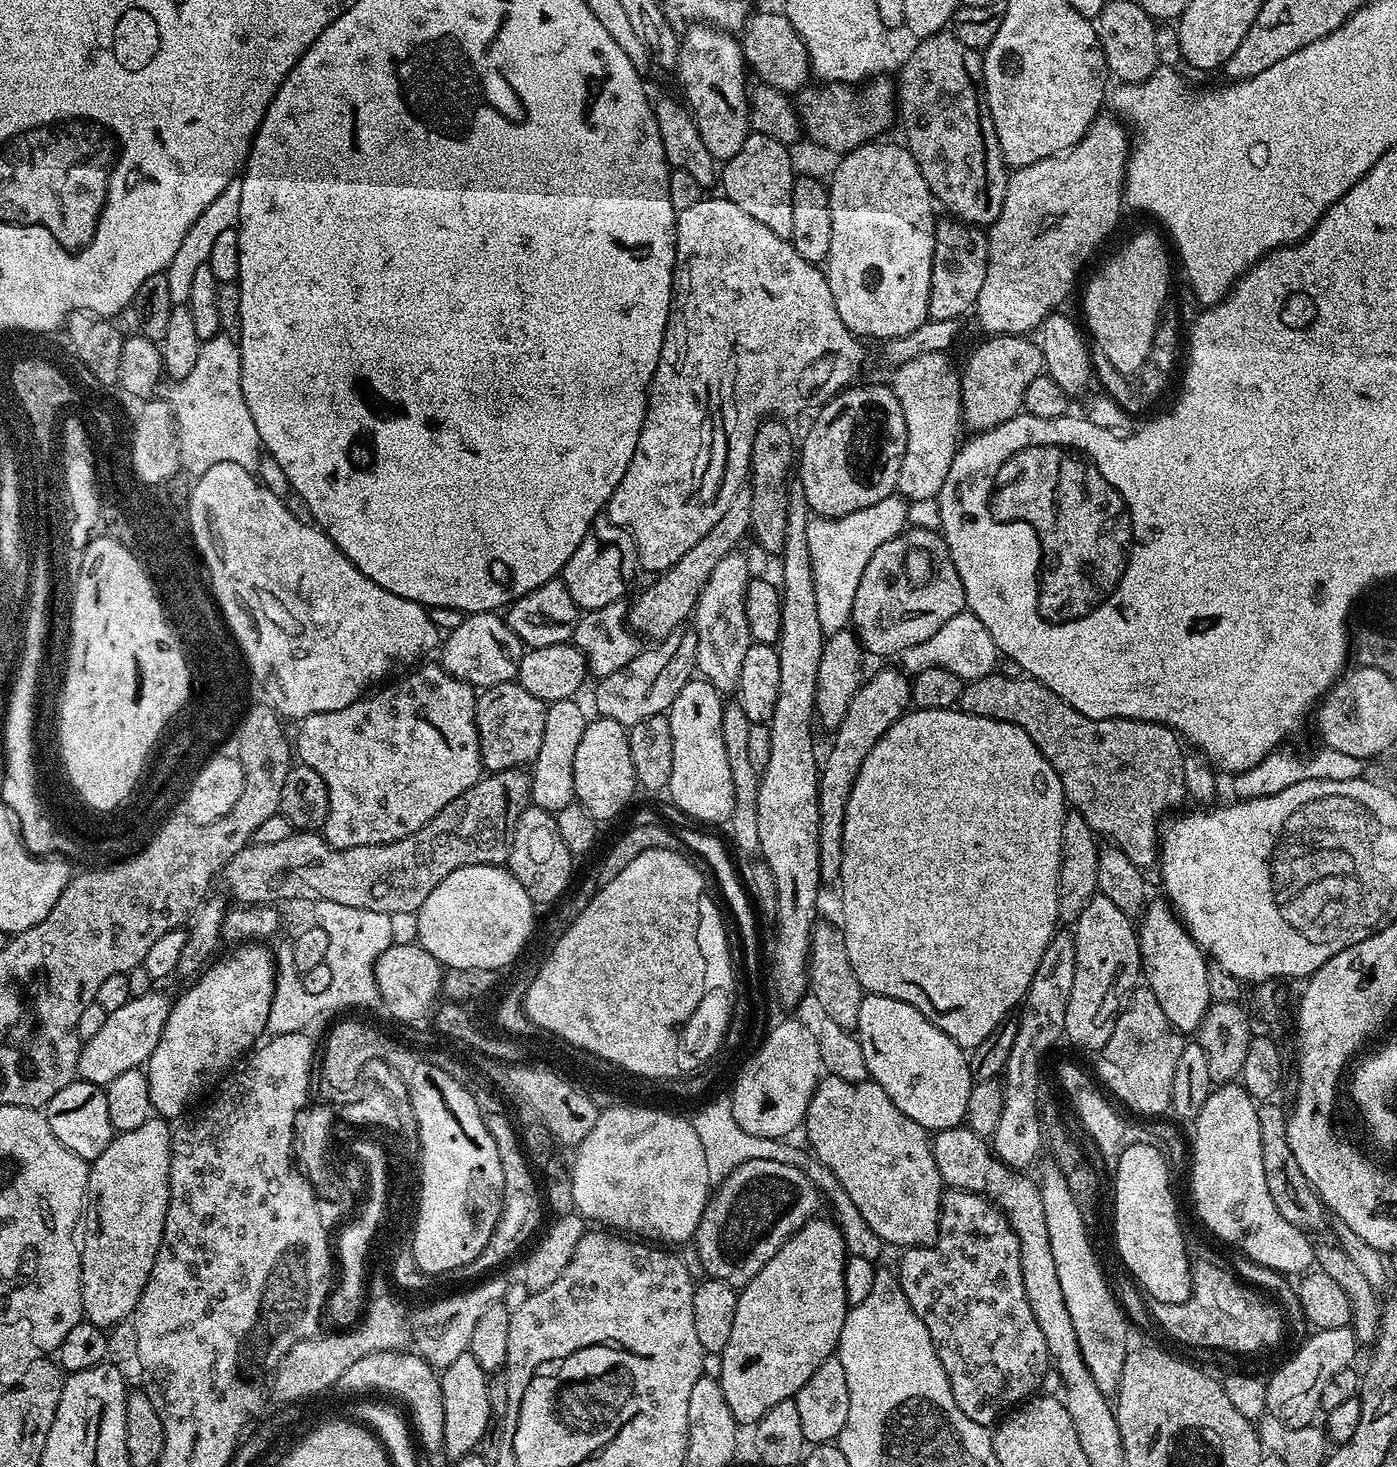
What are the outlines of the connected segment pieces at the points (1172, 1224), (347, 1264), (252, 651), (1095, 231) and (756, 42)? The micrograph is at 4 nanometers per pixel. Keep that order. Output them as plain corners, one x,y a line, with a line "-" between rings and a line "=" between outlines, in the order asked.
1132,1145
1123,1151
1114,1169
1116,1175
1116,1248
1120,1251
1120,1260
1132,1271
1132,1276
1149,1292
1148,1296
1158,1302
1182,1303
1191,1296
1192,1269
1186,1246
1183,1244
1182,1222
1176,1217
1176,1200
1172,1197
1172,1180
1168,1177
1168,1164
1164,1161
1165,1153
1150,1145
=
378,1176
378,1180
369,1180
367,1198
363,1201
356,1216
344,1225
342,1234
337,1236
334,1242
341,1257
337,1260
338,1277
329,1291
322,1317
323,1327
327,1331
345,1331
355,1327
363,1315
368,1300
364,1286
366,1266
370,1264
370,1252
367,1249
368,1240
372,1236
372,1230
374,1230
374,1226
380,1218
380,1210
382,1210
382,1180
380,1178
382,1176
=
219,462
216,466
211,466
210,470
206,470
205,473
197,475
191,487
192,492
187,497
188,531
194,548
194,543
196,543
197,549
195,548
195,551
202,561
203,567
204,564
208,567
208,578
206,577
206,580
208,584
209,582
212,583
213,593
211,592
211,595
218,605
219,615
222,617
231,639
235,641
242,653
242,660
247,671
248,668
252,671
253,678
260,683
261,690
268,695
266,697
267,703
281,717
296,716
295,718
303,718
310,714
342,710
353,704
355,700
361,699
373,686
419,665
427,657
424,656
427,652
433,651
432,653
435,653
437,651
442,640
442,633
439,628
434,626
432,613
425,605
414,602
410,598
402,598
398,594
378,586
378,582
366,578
366,574
362,574
362,570
358,570
358,566
354,566
354,562
350,562
350,558
346,558
343,550
327,534
321,532
319,527
313,526
311,523
308,523
309,525
303,524
284,505
285,501
281,497
270,494
270,490
266,490
251,471
235,465
234,462
=
1101,114
1097,116
1088,133
1082,137
1072,148
1061,152
1059,156
1042,158
1033,164
1027,164
1024,168
1015,169
1008,177
1006,186
1006,198
1002,202
1002,210
998,218
987,229
988,237
988,269
986,270
986,282
982,282
982,290
978,294
974,305
974,317
980,323
984,334
993,336
1018,336
1021,334
1032,334
1039,329
1046,317
1061,307
1060,303
1072,292
1072,283
1076,275
1084,268
1084,263
1096,252
1096,247
1111,234
1120,220
1120,204
1124,200
1124,172
1128,169
1128,153
1130,151
1129,129
1115,115
=
779,11
760,12
751,17
742,29
744,63
756,71
756,80
777,88
780,92
796,94
810,80
808,52
794,26

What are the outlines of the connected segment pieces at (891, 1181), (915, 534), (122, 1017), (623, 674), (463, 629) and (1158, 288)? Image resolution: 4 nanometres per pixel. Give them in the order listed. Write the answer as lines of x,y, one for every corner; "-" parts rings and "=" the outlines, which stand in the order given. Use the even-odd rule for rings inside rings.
825,1075
810,1098
802,1132
808,1135
813,1154
832,1171
865,1226
878,1239
897,1244
900,1250
935,1244
940,1234
942,1181
934,1162
929,1129
902,1114
875,1082
851,1084
837,1076
=
924,528
909,531
907,536
908,544
900,544
901,537
895,536
874,550
874,558
866,562
862,582
858,582
858,594
854,594
850,624
865,653
871,655
872,652
876,656
892,656
895,652
896,655
903,654
910,646
918,646
926,642
926,638
938,634
938,630
942,630
942,626
946,626
954,614
963,612
966,608
962,578
958,578
954,558
944,537
939,531
=
153,990
128,1000
126,1006
108,1013
102,1030
98,1030
94,1038
81,1043
76,1066
79,1079
107,1086
114,1082
114,1078
118,1078
118,1074
126,1074
126,1070
143,1069
154,1054
154,1046
158,1046
162,1038
162,1030
166,1026
172,1006
171,999
167,1000
159,990
=
677,630
666,639
653,643
652,648
645,647
622,670
614,670
614,674
603,677
596,688
596,712
601,716
618,722
623,728
633,728
642,718
659,716
667,713
674,698
694,676
696,663
695,631
=
473,612
465,615
458,630
443,637
438,660
444,671
454,678
471,684
477,690
483,690
507,680
516,680
525,651
525,644
520,641
518,634
514,634
514,630
510,630
503,615
496,612
=
1157,232
1130,237
1084,288
1087,335
1093,345
1102,348
1110,366
1127,374
1136,374
1146,362
1162,321
1160,311
1168,300
1168,252
1164,249
1165,237

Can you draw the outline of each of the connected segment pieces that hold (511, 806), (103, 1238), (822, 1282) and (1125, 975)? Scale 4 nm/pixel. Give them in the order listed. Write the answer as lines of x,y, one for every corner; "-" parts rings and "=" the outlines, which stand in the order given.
511,768
501,772
488,772
470,790
458,794
454,802
442,806
426,826
414,830
401,840
389,844
367,844
353,848
332,848
319,831
293,831
290,838
273,844
249,842
222,869
223,891
244,906
276,906
279,900
308,900
315,902
338,902
359,910
372,910
386,913
408,911
415,913
430,898
430,890
442,882
454,870
475,864
503,865
510,854
514,842
514,830
518,818
530,806
532,795
531,775
523,768
=
150,1118
138,1130
130,1130
113,1135
110,1146
102,1150
98,1159
91,1161
88,1170
88,1191
94,1197
96,1195
96,1233
93,1236
83,1237
82,1247
80,1248
80,1289
82,1290
82,1306
84,1307
84,1316
91,1324
97,1324
99,1328
105,1330
111,1329
111,1324
120,1324
129,1319
132,1311
138,1306
138,1298
142,1298
142,1290
150,1278
150,1270
154,1270
156,1255
162,1242
162,1234
166,1226
166,1210
170,1202
170,1162
172,1161
172,1138
173,1129
168,1129
169,1121
164,1118
=
813,1218
798,1230
780,1247
754,1274
752,1281
739,1289
734,1310
734,1326
730,1330
730,1342
726,1342
720,1357
719,1381
722,1395
726,1398
726,1406
730,1406
730,1414
734,1414
737,1425
755,1426
770,1410
770,1406
778,1406
778,1402
791,1400
806,1382
810,1382
810,1374
822,1366
828,1357
837,1351
842,1326
848,1317
850,1307
846,1298
846,1282
844,1281
844,1236
836,1224
828,1220
=
1099,894
1090,898
1074,925
1076,965
1070,1002
1066,1002
1067,1043
1088,1052
1105,1048
1114,1034
1114,1026
1142,980
1140,937
1133,917
1127,916
1110,898

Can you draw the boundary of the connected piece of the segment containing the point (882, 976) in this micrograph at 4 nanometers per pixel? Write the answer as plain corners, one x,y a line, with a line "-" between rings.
916,708
900,716
898,722
894,722
894,726
890,726
890,730
886,730
886,734
882,734
882,738
878,738
878,742
870,750
870,754
866,754
866,758
858,770
858,778
850,790
850,798
846,802
846,818
844,819
844,833
842,834
842,870
840,871
838,887
840,887
840,904
844,907
842,927
845,934
846,949
854,974
857,975
857,980
863,991
874,996
885,996
886,998
906,1002
910,1006
914,1006
927,1020
934,1022
934,1026
942,1029
958,1047
965,1050
977,1048
987,1036
996,1031
999,1024
1004,1023
1006,1017
1011,1013
1008,1011
1012,1007
1015,1009
1023,1001
1030,982
1042,962
1044,951
1048,949
1048,945
1052,943
1052,938
1058,931
1060,918
1058,914
1058,886
1060,885
1060,859
1062,858
1062,826
1064,825
1065,815
1066,801
1062,790
1062,782
1050,766
1050,762
1046,762
1046,758
1038,750
1038,746
1034,746
1034,742
1030,742
1030,734
1026,734
1024,728
1007,724
1001,720
972,716
970,713
961,712
956,708
943,708
942,710

